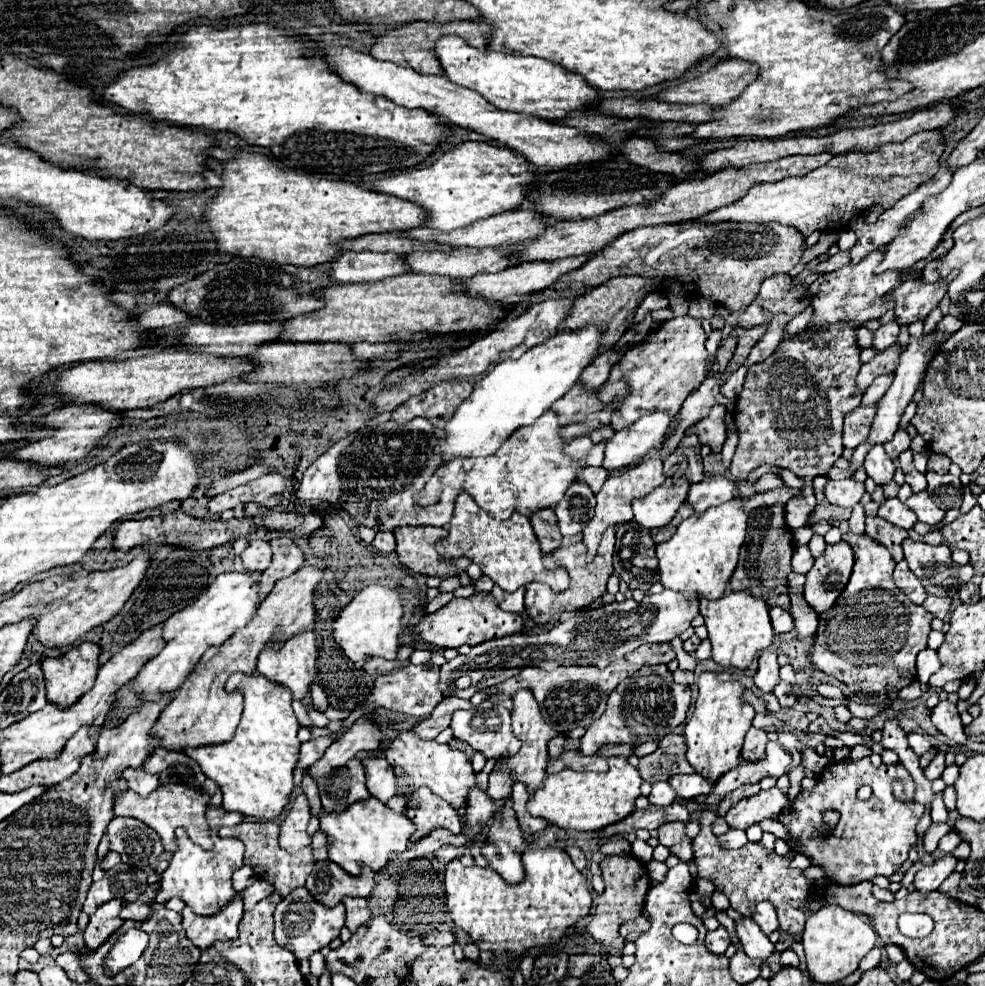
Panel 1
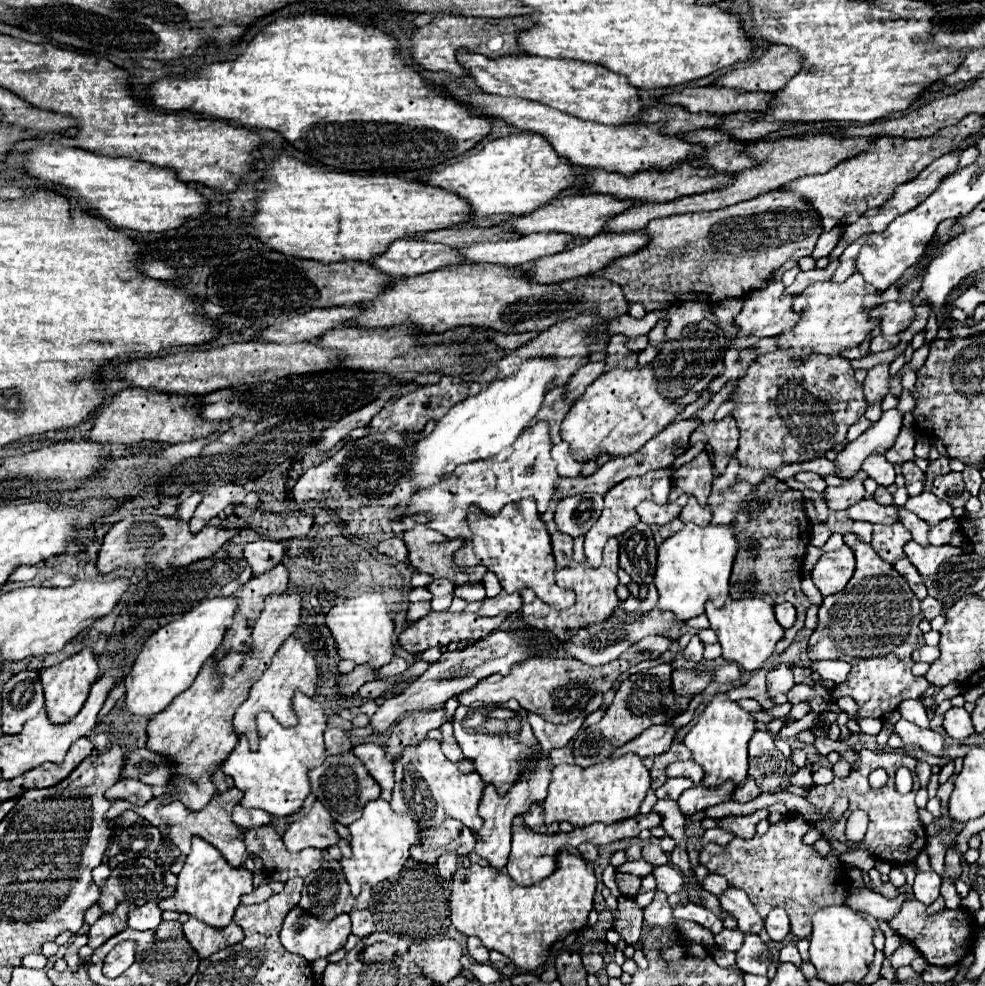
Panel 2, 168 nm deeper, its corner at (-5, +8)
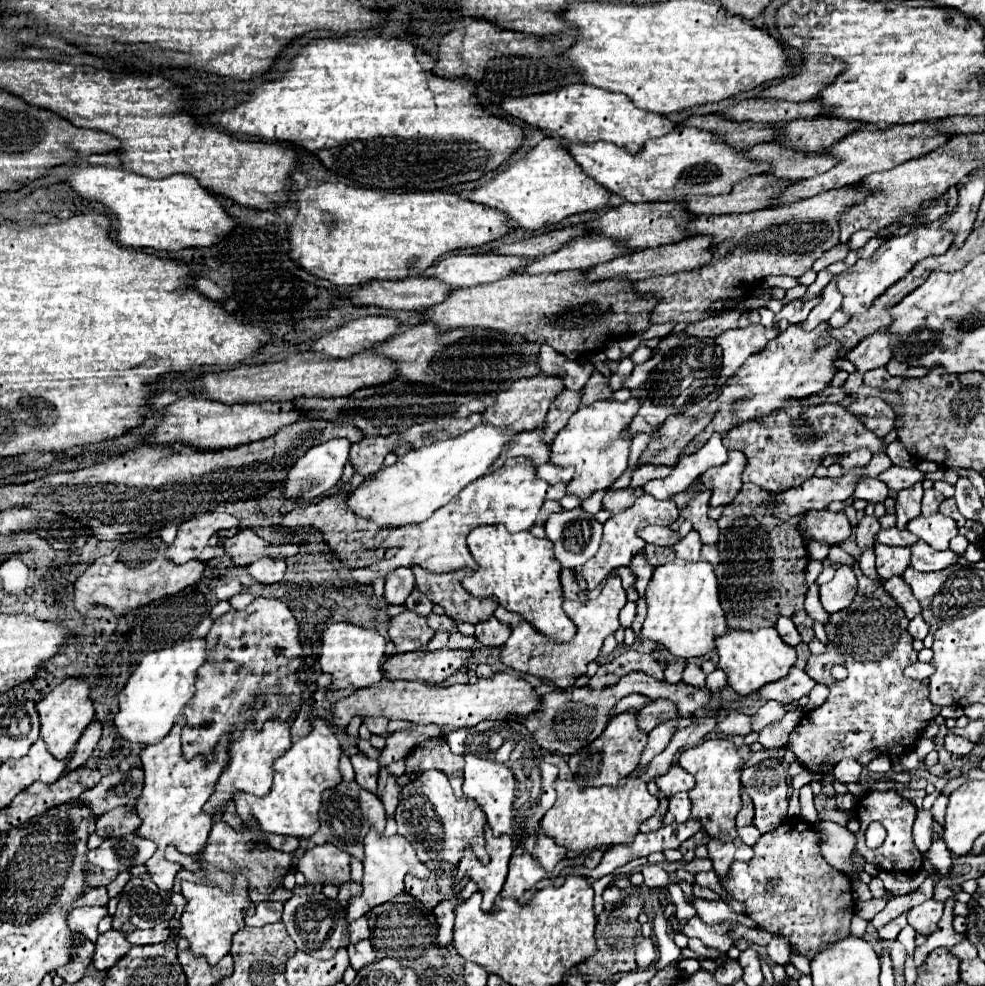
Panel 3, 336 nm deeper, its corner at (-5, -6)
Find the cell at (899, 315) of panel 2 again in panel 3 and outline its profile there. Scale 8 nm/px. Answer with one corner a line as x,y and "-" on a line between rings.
878,330
870,336
866,336
856,348
852,348
846,358
850,362
854,362
854,366
860,372
872,370
872,368
880,368
886,366
888,360
892,358
892,342
894,334
890,334
888,330

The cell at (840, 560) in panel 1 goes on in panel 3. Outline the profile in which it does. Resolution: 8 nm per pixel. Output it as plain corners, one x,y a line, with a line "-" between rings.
838,566
836,576
820,586
820,602
828,614
834,614
854,600
856,594
856,576
850,566

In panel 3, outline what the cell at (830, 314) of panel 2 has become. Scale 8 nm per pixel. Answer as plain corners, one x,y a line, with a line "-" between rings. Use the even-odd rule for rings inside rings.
822,322
818,324
814,330
806,332
802,328
802,324
790,324
786,328
786,332
780,332
772,342
768,342
766,350
750,356
742,368
730,378
730,382
724,384
724,388
720,390
720,396
700,412
702,414
714,414
714,420
710,422
710,426
704,430
704,434
698,434
694,440
698,444
690,446
686,452
696,452
698,446
702,446
712,432
720,432
722,436
736,424
746,422
750,418
760,418
768,412
774,412
782,406
782,400
786,398
804,398
804,396
812,396
822,392
826,386
830,386
830,380
834,378
834,374
838,372
836,368
836,358
842,350
842,344
838,344
834,338
828,338
830,334
830,324
-
820,338
826,344
818,344
-
740,398
750,398
750,406
744,406
740,410
734,412
734,408
730,408
730,404
734,400

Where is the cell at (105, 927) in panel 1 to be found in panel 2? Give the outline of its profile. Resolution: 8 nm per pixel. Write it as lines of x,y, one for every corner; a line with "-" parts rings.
104,914
96,924
90,926
90,932
88,932
88,946
92,950
96,950
98,946
102,946
108,938
116,936
118,932
122,932
126,928
126,920
118,918
116,914

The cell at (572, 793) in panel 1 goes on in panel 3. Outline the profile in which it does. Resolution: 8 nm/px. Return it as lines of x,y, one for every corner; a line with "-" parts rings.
634,776
620,778
618,786
580,788
574,780
556,780
554,790
558,794
552,808
542,818
542,832
554,838
560,846
574,852
588,852
600,846
630,844
638,834
640,824
658,810
658,798
648,792
646,782

